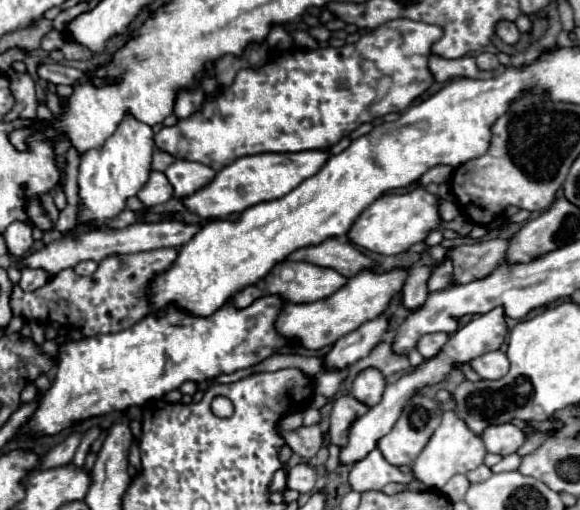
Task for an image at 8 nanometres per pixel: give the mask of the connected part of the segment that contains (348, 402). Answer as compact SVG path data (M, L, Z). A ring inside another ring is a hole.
M354 396L336 398L332 406L332 416L330 416L330 442L334 446L344 446L352 422L366 412L368 412L368 406L358 402Z

